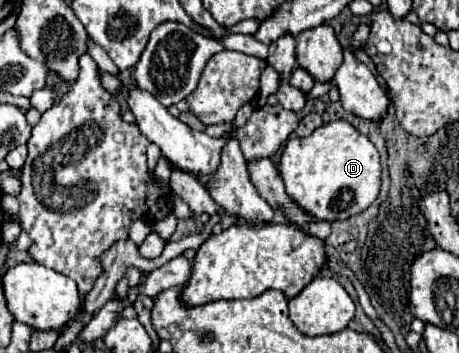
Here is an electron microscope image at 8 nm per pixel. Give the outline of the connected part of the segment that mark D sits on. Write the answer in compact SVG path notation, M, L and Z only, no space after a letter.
M345 120L323 124L307 138L289 138L279 172L287 194L317 220L347 220L367 210L381 190L381 164L373 142Z

